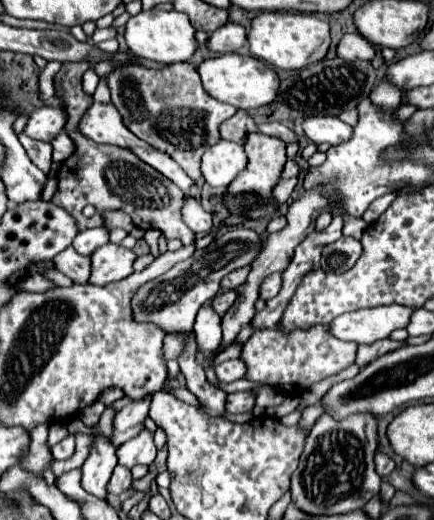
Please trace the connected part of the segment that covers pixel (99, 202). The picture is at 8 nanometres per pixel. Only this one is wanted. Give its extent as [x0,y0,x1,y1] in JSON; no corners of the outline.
[52,62,196,246]

